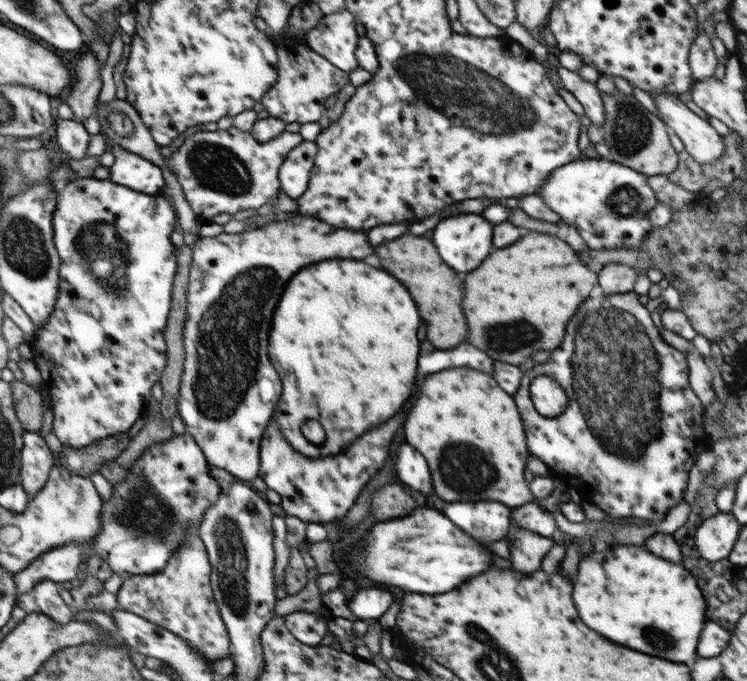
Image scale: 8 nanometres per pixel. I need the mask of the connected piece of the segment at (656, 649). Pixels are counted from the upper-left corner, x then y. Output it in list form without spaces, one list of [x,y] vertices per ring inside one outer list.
[[[616,546],[610,550],[596,550],[580,558],[578,572],[574,580],[574,604],[588,628],[596,630],[604,638],[628,646],[632,650],[658,656],[670,662],[688,664],[696,654],[699,638],[702,634],[706,618],[706,599],[694,576],[680,564],[668,562],[650,554],[644,548],[634,546]]]

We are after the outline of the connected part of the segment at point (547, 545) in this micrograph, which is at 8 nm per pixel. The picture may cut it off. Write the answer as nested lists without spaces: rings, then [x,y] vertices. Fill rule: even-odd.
[[[511,522],[506,538],[509,540],[512,566],[528,574],[541,568],[543,558],[557,542],[557,537],[551,539],[531,533],[530,530],[521,528],[516,522]]]

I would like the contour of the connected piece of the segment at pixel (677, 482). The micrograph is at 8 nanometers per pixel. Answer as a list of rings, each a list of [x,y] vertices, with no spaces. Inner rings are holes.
[[[633,290],[630,292],[622,292],[622,294],[602,294],[595,298],[588,298],[582,302],[582,306],[576,310],[576,316],[572,316],[572,320],[568,322],[568,332],[564,336],[564,342],[560,346],[560,350],[553,350],[546,362],[534,367],[528,371],[523,371],[522,380],[518,391],[514,394],[524,430],[528,430],[526,434],[526,442],[528,442],[528,450],[530,454],[536,458],[540,458],[544,464],[551,470],[551,476],[555,482],[560,482],[568,487],[574,487],[580,493],[581,502],[588,502],[594,504],[603,510],[608,518],[633,518],[638,522],[645,524],[654,524],[662,521],[671,508],[674,508],[683,500],[684,488],[688,484],[688,472],[696,459],[698,454],[711,450],[710,437],[704,431],[704,412],[705,406],[701,400],[694,394],[694,390],[689,382],[689,366],[685,354],[678,351],[672,345],[666,343],[664,338],[656,325],[652,322],[650,313],[646,310],[640,300],[640,295]],[[540,375],[548,375],[566,391],[568,395],[568,404],[564,408],[564,412],[560,412],[558,416],[552,418],[544,417],[538,413],[533,405],[530,396],[530,383],[534,378]]]

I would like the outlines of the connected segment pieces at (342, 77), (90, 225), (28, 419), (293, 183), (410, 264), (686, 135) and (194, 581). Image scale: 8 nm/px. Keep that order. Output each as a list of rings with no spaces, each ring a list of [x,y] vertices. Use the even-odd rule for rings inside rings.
[[[278,44],[276,83],[262,96],[262,105],[270,117],[283,120],[285,123],[299,122],[304,124],[320,120],[325,113],[325,101],[350,82],[349,74],[333,66],[326,58],[307,47],[307,44]]]
[[[82,177],[59,188],[56,210],[52,214],[52,229],[54,229],[52,239],[54,239],[54,246],[60,257],[59,292],[54,311],[50,313],[48,321],[30,336],[30,346],[32,346],[32,354],[34,354],[31,360],[34,361],[42,376],[41,386],[51,396],[51,408],[54,414],[52,431],[64,447],[87,447],[94,441],[111,438],[120,432],[127,432],[138,420],[138,417],[146,412],[147,405],[152,398],[152,386],[161,380],[166,366],[168,345],[164,338],[164,330],[172,307],[171,292],[178,268],[177,250],[170,241],[170,234],[175,231],[176,215],[171,201],[164,196],[144,194],[116,184],[110,179]]]
[[[22,379],[10,382],[16,388],[16,408],[20,408],[20,420],[24,420],[24,428],[39,433],[43,422],[43,398],[39,389]]]
[[[303,140],[287,154],[278,172],[280,191],[293,199],[302,196],[308,188],[316,153],[315,141]]]
[[[402,236],[394,242],[380,244],[376,252],[382,260],[382,266],[390,274],[394,274],[416,300],[420,316],[428,324],[428,340],[440,350],[450,350],[456,344],[460,344],[468,336],[468,324],[462,312],[464,282],[456,276],[452,268],[448,268],[448,264],[440,260],[434,244],[426,238]]]
[[[678,95],[654,99],[661,119],[684,143],[685,151],[700,164],[710,165],[726,150],[723,136],[679,100]]]
[[[189,526],[182,546],[170,554],[166,567],[159,574],[129,577],[117,592],[118,608],[132,612],[186,639],[210,663],[231,655],[227,628],[218,612],[211,588],[212,567],[206,548],[198,538],[197,526]]]

